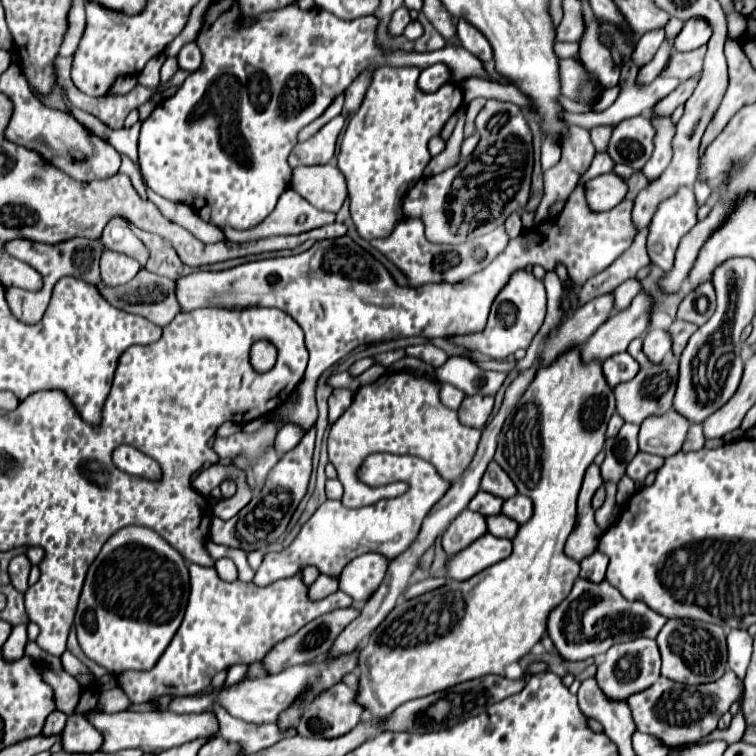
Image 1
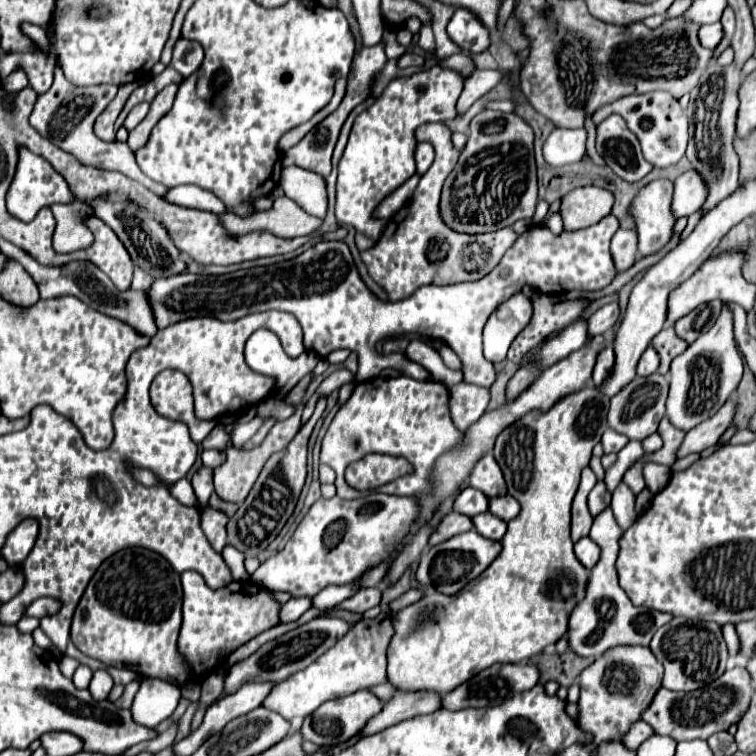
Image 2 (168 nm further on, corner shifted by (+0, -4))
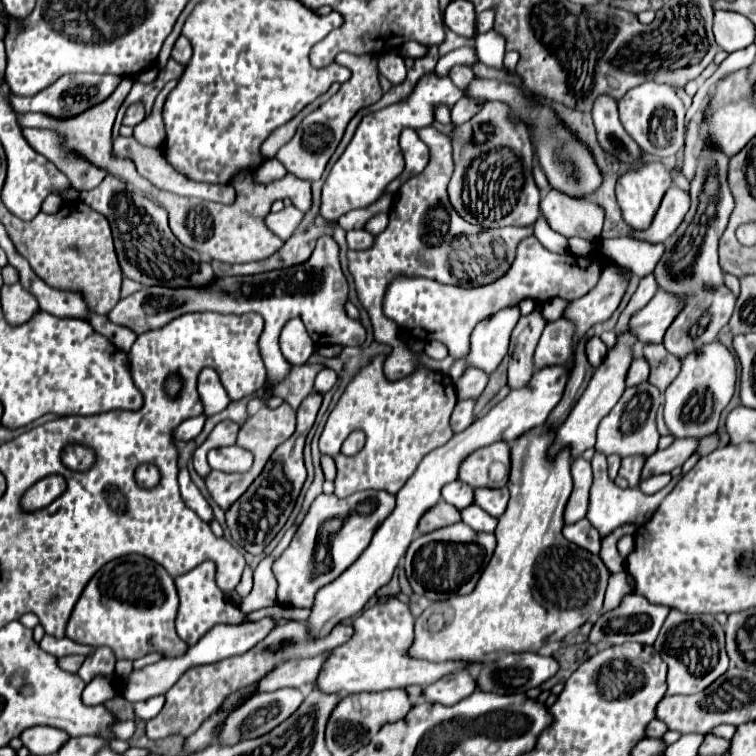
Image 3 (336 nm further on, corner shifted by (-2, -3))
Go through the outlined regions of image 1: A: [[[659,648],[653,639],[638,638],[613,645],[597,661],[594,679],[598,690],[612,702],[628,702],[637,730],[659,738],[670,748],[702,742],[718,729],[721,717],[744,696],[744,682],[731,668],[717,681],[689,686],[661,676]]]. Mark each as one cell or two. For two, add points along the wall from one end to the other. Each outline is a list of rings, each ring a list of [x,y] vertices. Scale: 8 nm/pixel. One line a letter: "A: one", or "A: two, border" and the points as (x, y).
A: two, border (660, 675), (650, 686), (638, 693), (632, 694), (627, 700)

